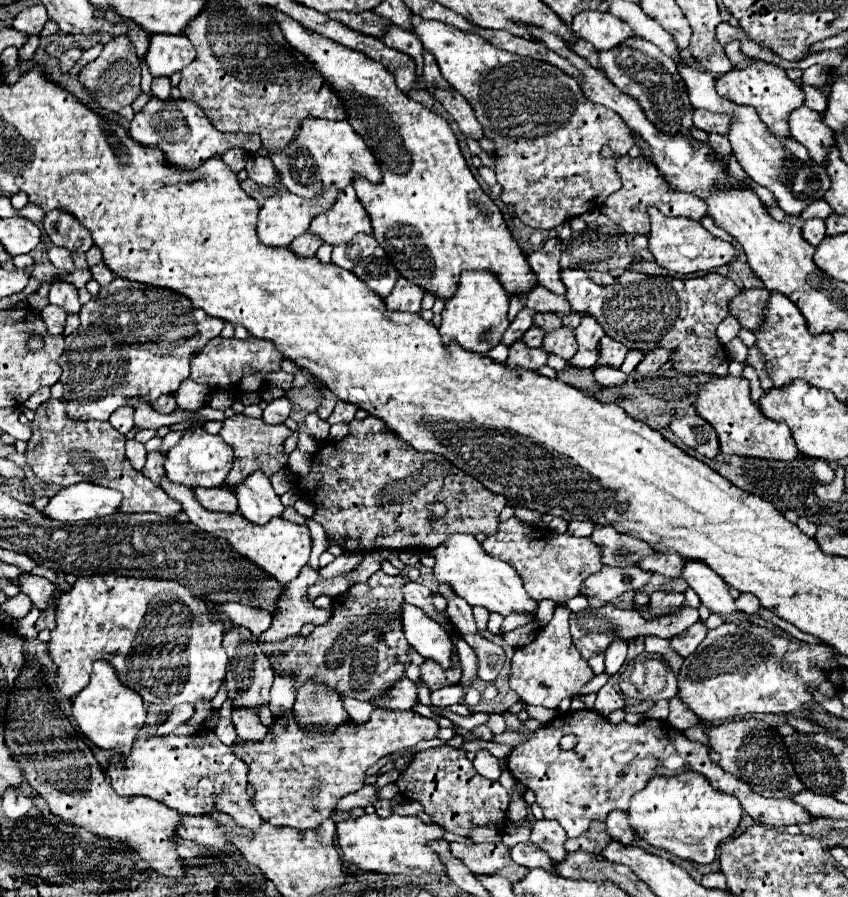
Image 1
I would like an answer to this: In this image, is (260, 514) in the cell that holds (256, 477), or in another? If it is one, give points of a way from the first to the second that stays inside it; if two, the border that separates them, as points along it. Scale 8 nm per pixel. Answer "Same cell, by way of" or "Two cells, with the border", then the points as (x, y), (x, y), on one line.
Same cell, by way of (262, 512)

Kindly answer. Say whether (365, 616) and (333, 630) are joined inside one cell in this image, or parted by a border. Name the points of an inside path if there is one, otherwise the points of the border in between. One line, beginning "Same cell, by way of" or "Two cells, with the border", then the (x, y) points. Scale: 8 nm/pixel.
Same cell, by way of (349, 626)

